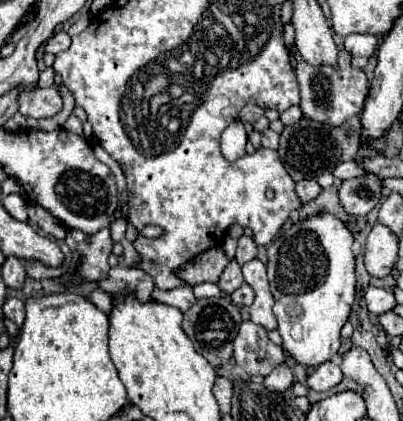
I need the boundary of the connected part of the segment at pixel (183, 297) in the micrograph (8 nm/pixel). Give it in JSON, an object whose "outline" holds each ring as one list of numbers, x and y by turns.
{"outline":[[180,285,180,287,168,289,168,291,156,287,152,293,152,299,160,301,160,303,168,303,172,307,178,307,180,311,188,311,196,303,196,297,194,297,190,285]]}

